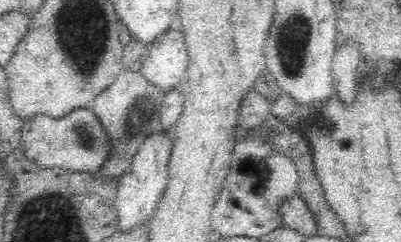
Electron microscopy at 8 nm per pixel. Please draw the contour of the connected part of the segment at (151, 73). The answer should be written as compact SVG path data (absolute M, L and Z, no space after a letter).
M178 26L170 28L150 47L141 74L162 93L174 88L184 87L182 73L188 65L188 49L184 35Z

